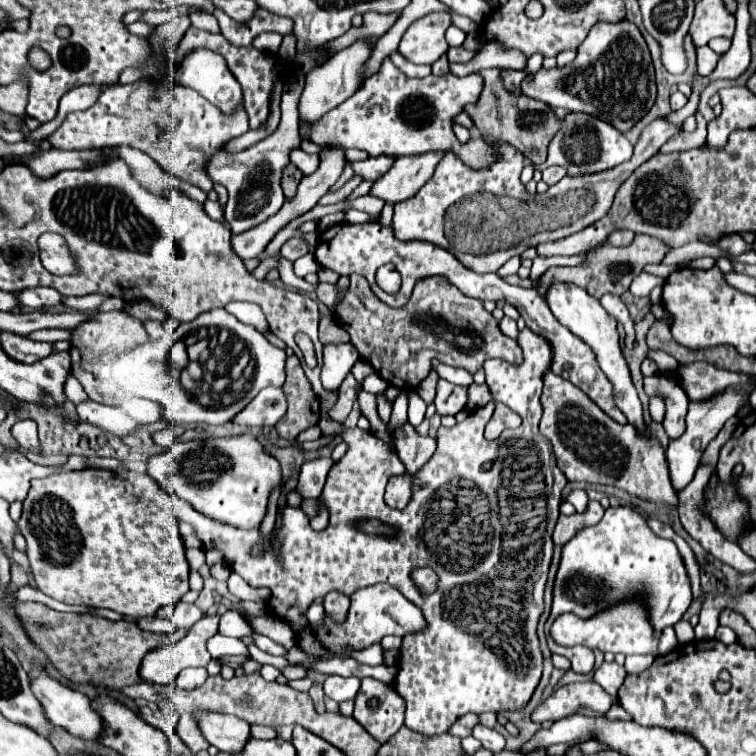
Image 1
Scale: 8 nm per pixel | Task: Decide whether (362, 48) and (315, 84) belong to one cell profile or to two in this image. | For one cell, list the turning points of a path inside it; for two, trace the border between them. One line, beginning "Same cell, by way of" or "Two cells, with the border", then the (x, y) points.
Same cell, by way of (335, 68)

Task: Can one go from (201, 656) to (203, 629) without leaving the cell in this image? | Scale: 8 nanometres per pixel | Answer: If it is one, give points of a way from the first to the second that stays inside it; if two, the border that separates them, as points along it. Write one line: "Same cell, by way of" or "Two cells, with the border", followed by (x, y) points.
Same cell, by way of (200, 643)

